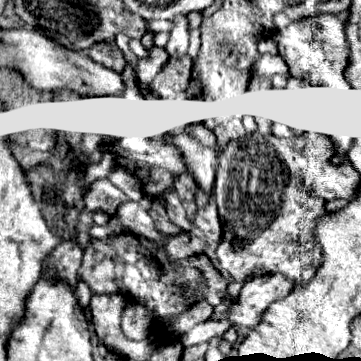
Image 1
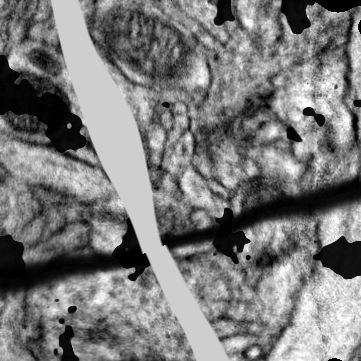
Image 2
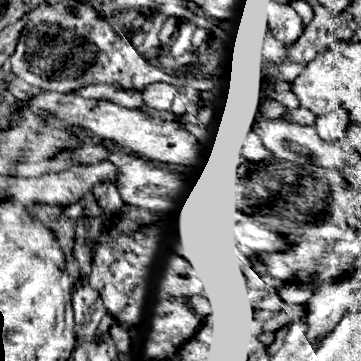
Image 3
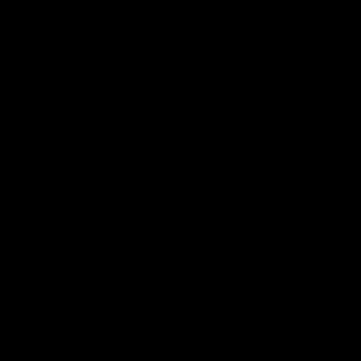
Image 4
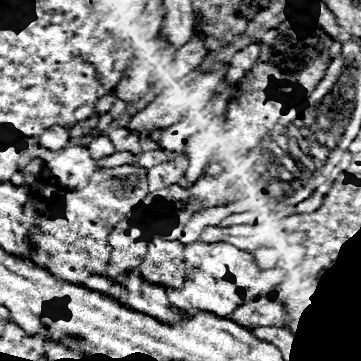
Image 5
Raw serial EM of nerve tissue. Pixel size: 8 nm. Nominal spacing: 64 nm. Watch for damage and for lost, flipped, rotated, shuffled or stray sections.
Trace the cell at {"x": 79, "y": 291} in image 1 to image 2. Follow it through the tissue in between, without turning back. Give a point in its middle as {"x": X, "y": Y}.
{"x": 28, "y": 333}

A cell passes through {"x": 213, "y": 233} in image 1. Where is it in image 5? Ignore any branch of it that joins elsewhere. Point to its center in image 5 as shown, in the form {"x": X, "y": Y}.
{"x": 73, "y": 166}

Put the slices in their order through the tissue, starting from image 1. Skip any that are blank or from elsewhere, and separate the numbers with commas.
1, 2, 3, 5

